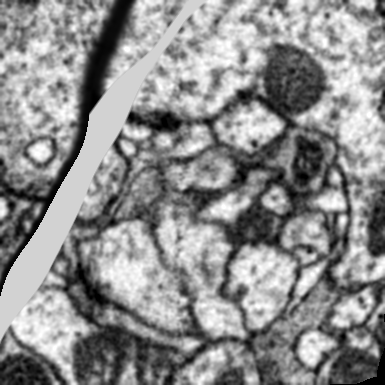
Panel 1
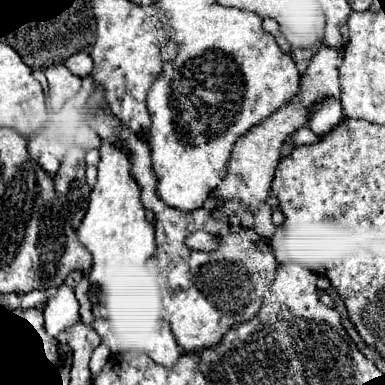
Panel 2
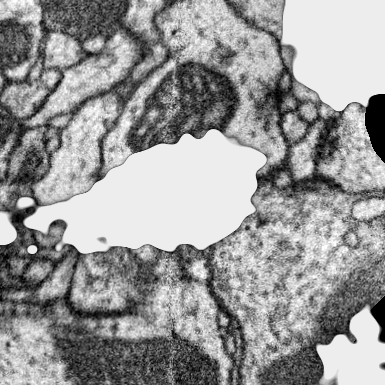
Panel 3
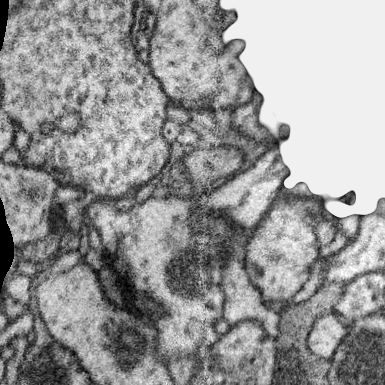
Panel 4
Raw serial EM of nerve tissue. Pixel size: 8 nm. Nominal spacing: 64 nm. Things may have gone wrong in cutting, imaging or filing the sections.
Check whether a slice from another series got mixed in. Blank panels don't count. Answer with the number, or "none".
none

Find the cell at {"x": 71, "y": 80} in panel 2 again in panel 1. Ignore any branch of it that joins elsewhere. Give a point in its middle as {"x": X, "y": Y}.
{"x": 313, "y": 347}

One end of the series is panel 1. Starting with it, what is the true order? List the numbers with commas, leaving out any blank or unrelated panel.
1, 4, 3, 2

